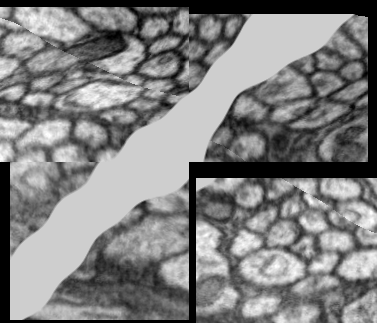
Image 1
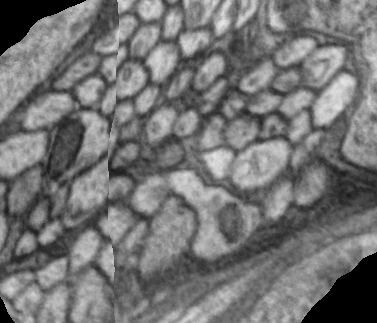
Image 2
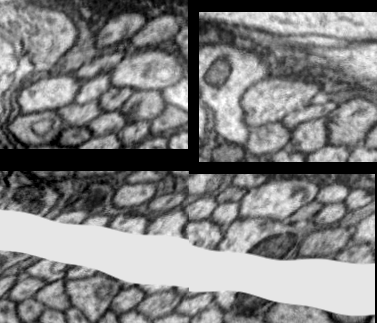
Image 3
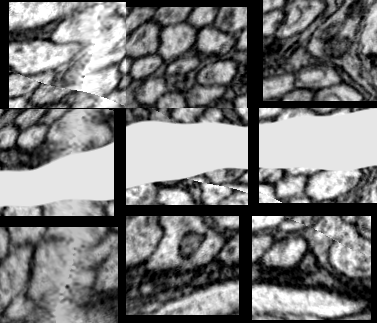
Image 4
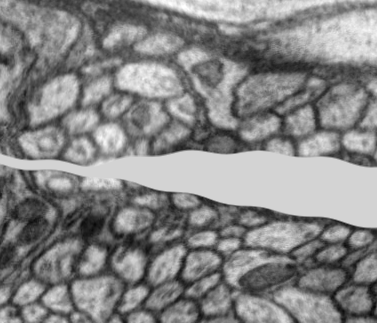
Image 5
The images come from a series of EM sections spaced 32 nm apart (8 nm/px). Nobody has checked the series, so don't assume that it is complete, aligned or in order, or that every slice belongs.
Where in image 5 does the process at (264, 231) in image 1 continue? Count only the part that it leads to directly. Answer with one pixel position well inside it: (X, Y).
(175, 137)

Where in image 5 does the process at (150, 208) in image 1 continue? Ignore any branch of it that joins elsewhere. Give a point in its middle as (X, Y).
(259, 127)

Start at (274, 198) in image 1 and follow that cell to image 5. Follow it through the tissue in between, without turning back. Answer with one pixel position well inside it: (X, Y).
(155, 200)

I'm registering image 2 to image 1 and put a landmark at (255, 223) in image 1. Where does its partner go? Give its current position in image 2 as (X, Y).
(210, 140)

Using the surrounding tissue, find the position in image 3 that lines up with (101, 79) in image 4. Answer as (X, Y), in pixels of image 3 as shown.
(259, 206)

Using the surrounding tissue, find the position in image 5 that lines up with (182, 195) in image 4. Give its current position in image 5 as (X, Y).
(213, 117)

